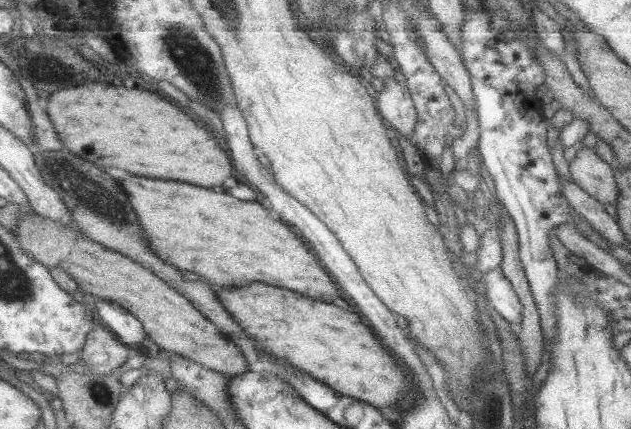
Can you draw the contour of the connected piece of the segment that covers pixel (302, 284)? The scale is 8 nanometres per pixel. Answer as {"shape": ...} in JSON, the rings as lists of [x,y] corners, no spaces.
{"shape":[[[124,175],[120,187],[130,199],[149,248],[180,271],[198,273],[222,287],[262,281],[320,301],[330,301],[338,295],[315,253],[284,222],[274,221],[266,204],[240,201],[206,187],[136,175]]]}

